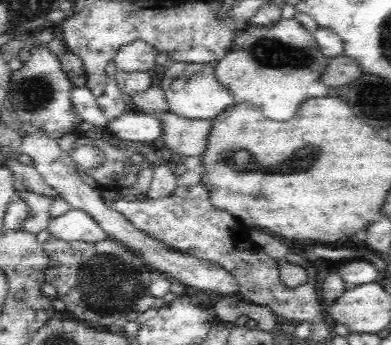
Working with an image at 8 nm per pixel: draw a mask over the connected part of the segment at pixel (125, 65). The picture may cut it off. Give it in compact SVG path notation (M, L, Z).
M136 40L125 45L113 59L116 71L149 72L155 69L156 50L144 42Z

